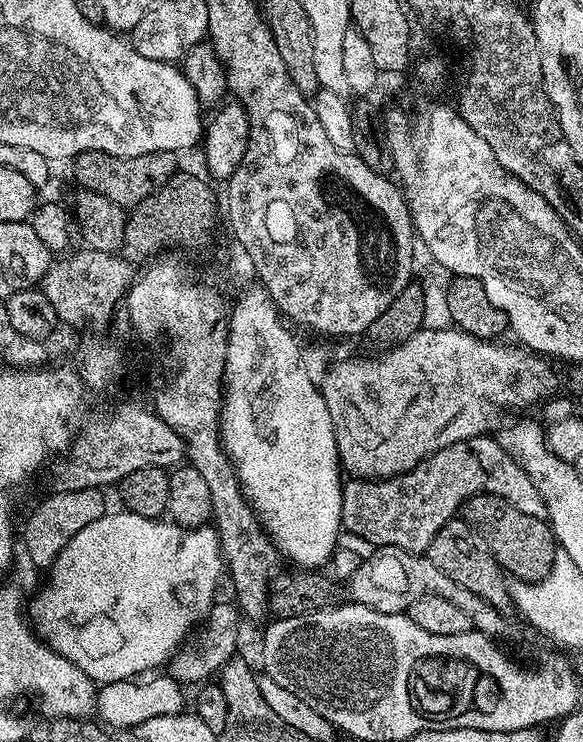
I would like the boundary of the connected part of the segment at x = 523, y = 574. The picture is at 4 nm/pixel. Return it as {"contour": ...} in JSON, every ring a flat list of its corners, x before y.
{"contour":[[487,494,473,496,464,503,462,519,475,530,478,538,482,538,482,542,486,542,486,546,490,546,490,554,494,554,501,568,515,579,535,582,552,573,558,545,547,520,530,518,530,514,522,514,518,506,502,497]]}

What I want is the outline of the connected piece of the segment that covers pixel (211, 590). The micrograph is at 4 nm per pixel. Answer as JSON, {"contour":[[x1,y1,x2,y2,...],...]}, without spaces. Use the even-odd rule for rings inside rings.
{"contour":[[127,510,119,511,105,511,104,516,98,518,98,522,90,522,90,526,78,530,78,534,74,534,74,538,70,538,70,542,66,542,64,549,56,556,56,561,52,563,51,568,47,569,45,576,48,577,45,580,43,577,42,583,37,587,26,608,36,635,44,643,50,645,55,652,62,654,62,658,70,658,70,662,74,662,74,666,78,666,78,670,82,670,100,686,119,680,140,678,153,670,163,669,160,667,163,664,165,667,176,655,178,649,183,645,180,643,187,638,188,631,195,624,197,627,203,622,213,604,217,603,216,587,219,586,220,579,223,576,225,579,226,576,224,553,220,551,220,536,216,533,215,527,184,528,181,524,172,523,171,519,168,518,152,519,150,517,140,517,138,514]]}

